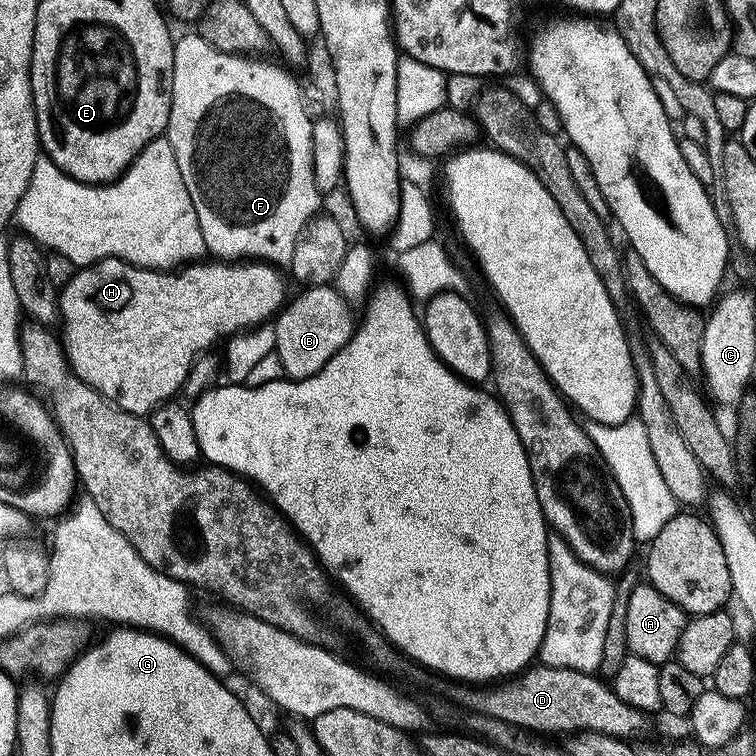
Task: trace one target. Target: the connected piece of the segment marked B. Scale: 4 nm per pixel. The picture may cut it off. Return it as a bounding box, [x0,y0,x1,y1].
[274,286,354,381]

